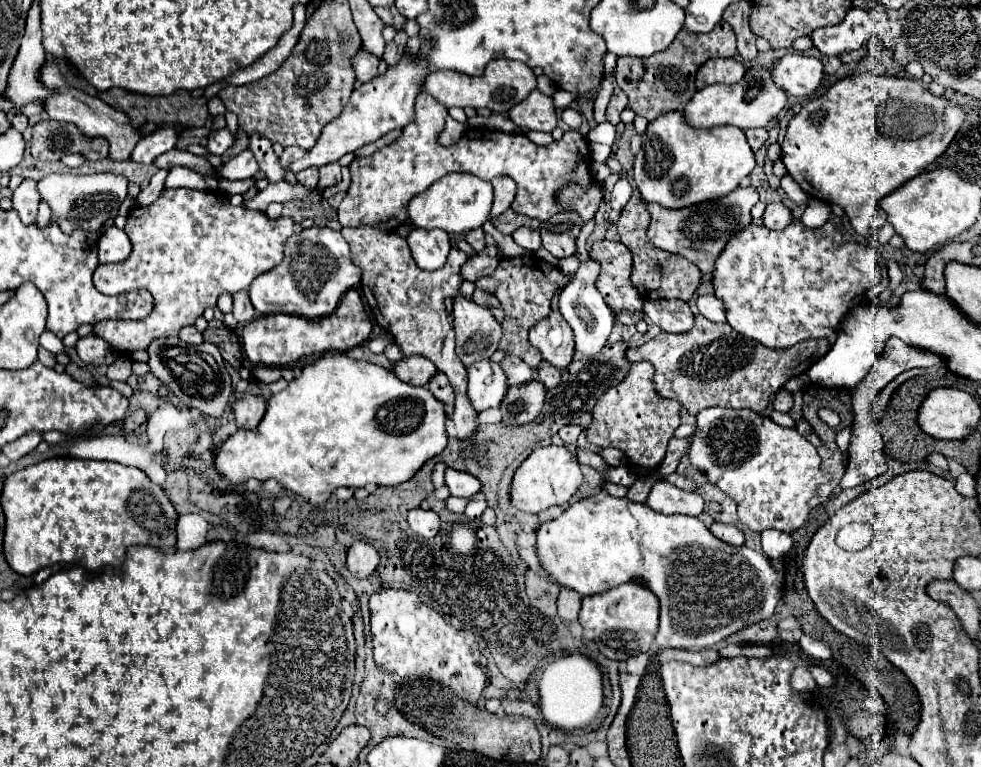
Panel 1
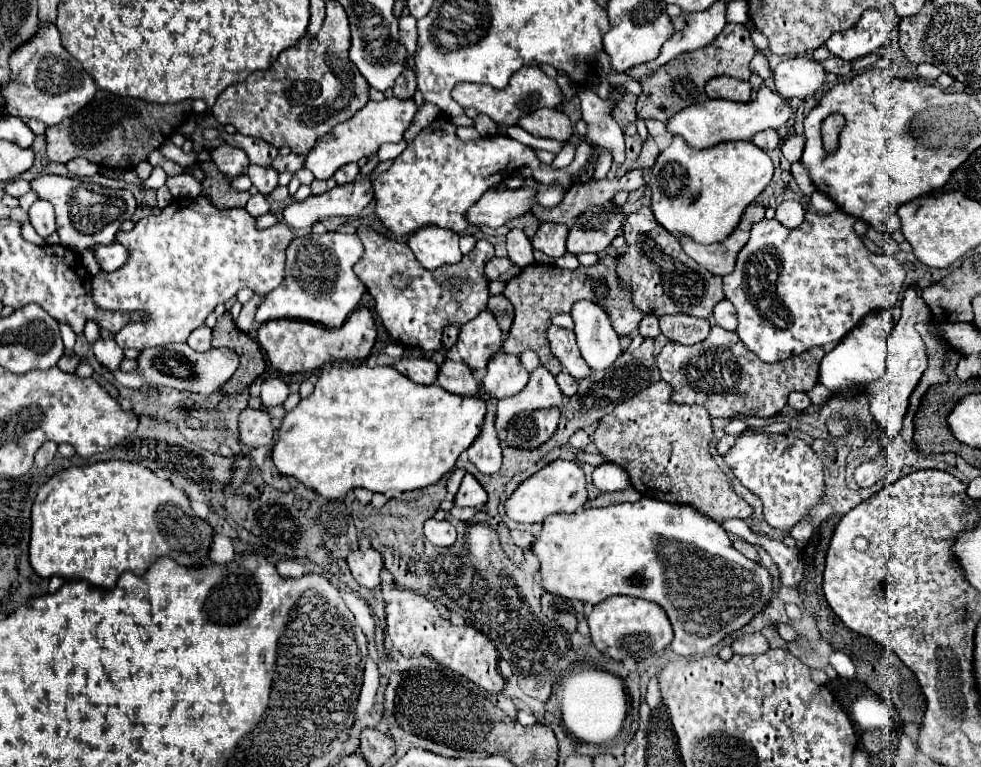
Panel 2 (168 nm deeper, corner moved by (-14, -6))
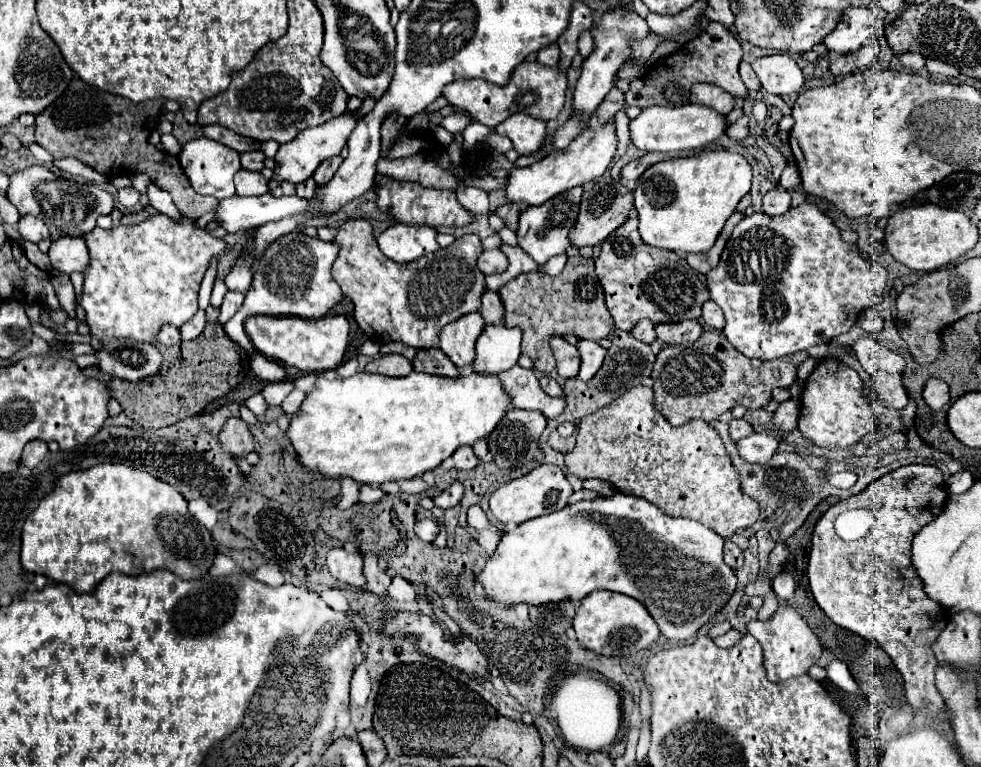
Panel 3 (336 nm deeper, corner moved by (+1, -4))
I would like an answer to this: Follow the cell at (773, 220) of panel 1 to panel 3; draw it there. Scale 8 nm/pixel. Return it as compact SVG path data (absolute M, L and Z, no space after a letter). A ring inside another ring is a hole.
M774 187L764 195L764 213L782 215L790 209L790 193L784 187Z

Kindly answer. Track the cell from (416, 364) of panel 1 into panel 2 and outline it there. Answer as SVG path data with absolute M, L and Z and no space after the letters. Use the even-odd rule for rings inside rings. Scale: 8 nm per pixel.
M403 357L395 361L393 367L419 385L433 385L439 373L439 365L433 359L423 359L423 357Z

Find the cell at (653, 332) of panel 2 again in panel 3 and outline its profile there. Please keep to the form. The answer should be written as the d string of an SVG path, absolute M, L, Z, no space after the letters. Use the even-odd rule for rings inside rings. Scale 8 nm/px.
M640 321L640 323L632 329L632 335L638 337L640 341L644 341L644 343L654 343L654 341L658 339L652 321Z

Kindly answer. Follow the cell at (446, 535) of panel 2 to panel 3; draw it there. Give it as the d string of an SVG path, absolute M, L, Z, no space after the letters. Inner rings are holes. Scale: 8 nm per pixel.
M420 519L420 521L416 521L416 525L414 525L414 533L416 533L422 541L430 543L430 541L434 541L434 539L438 537L440 527L438 527L438 523L436 523L434 519Z

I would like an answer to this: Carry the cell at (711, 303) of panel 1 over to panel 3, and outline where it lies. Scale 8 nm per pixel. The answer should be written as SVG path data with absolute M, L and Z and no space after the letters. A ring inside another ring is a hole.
M706 301L702 305L702 319L704 319L704 323L708 327L714 327L718 331L724 329L724 313L722 313L722 309L714 301Z

